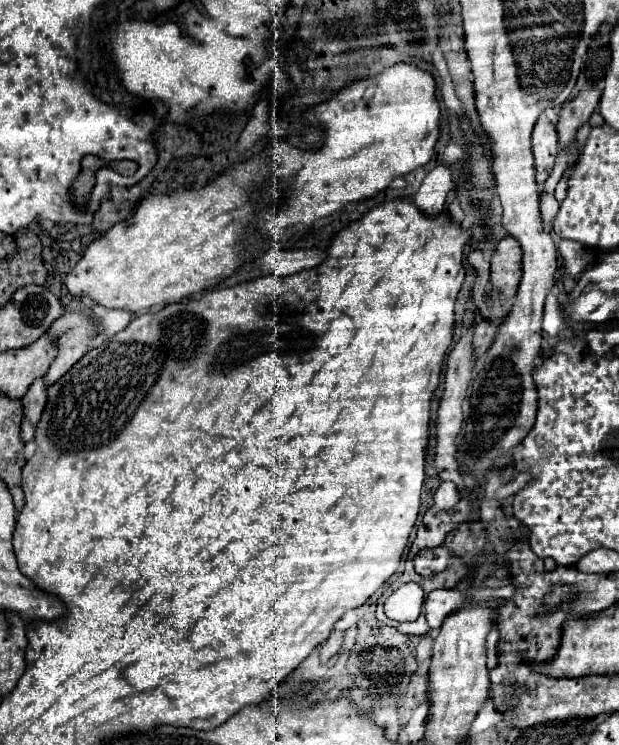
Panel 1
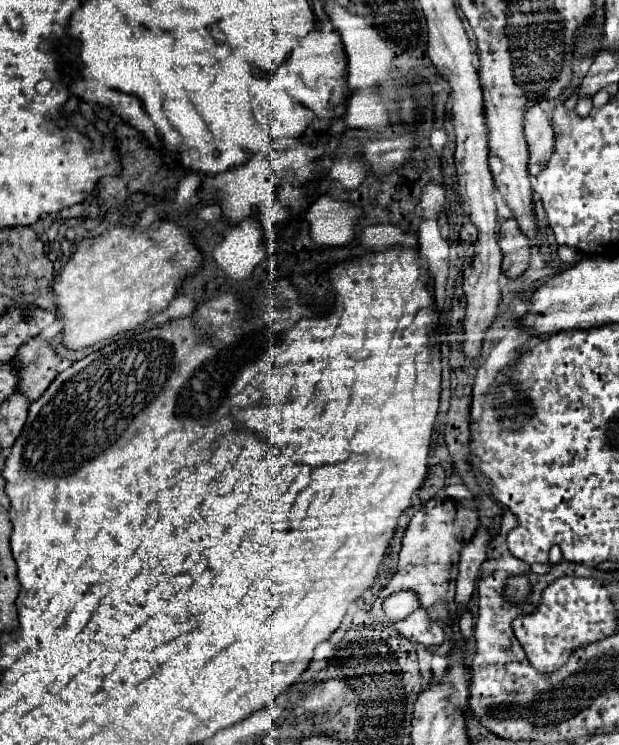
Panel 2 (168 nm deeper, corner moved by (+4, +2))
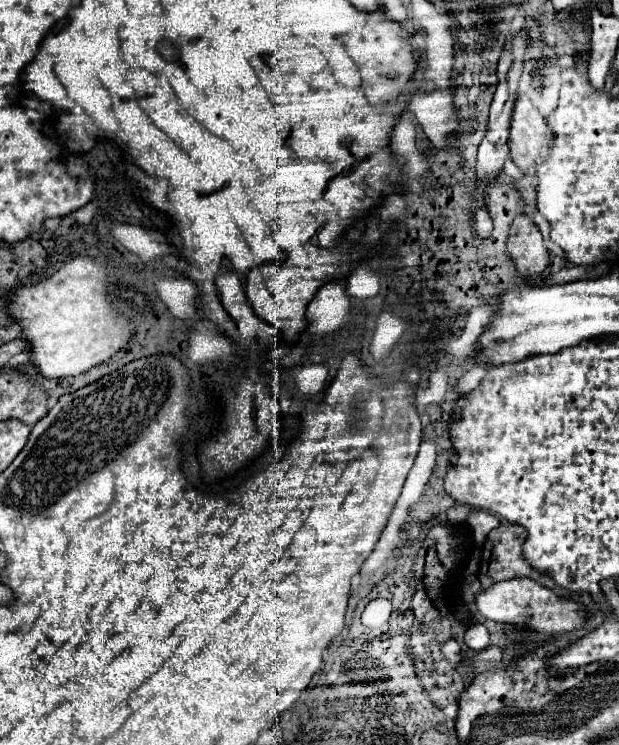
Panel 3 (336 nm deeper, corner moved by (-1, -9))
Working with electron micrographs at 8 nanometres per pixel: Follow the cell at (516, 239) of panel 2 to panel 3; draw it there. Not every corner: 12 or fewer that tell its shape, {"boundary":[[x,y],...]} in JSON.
{"boundary":[[517,215],[507,241],[523,277],[543,273],[549,251],[533,217]]}

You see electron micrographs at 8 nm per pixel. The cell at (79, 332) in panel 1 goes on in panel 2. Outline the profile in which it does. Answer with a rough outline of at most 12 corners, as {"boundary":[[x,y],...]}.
{"boundary":[[50,340],[24,344],[18,390],[38,400],[62,356]]}

